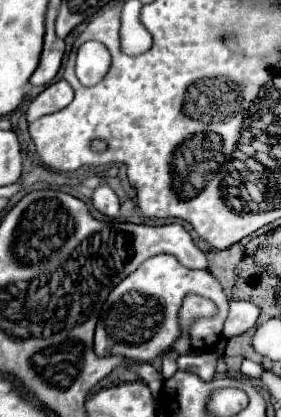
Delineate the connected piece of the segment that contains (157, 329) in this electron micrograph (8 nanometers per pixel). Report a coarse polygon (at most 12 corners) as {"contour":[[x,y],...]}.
{"contour":[[157,254],[107,298],[95,330],[99,356],[149,362],[179,336],[187,292],[217,316],[191,326],[211,350],[229,300],[209,270]]}

